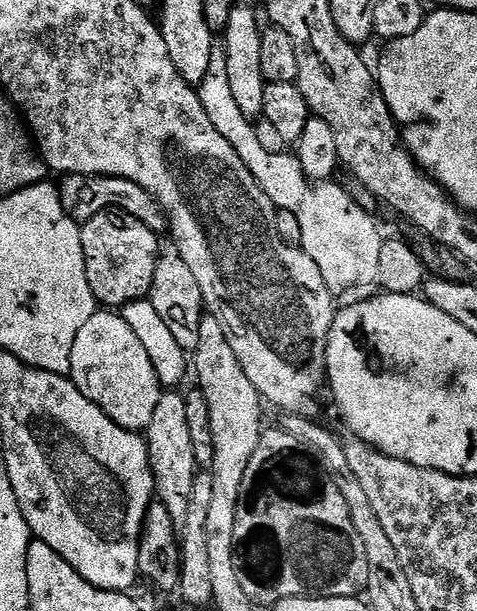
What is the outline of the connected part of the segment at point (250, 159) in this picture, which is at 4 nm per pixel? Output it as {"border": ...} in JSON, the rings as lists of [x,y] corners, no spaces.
{"border":[[[215,48],[212,61],[208,63],[208,75],[204,75],[201,85],[197,86],[200,103],[204,103],[204,111],[208,111],[208,119],[212,119],[212,127],[236,147],[236,155],[244,159],[244,167],[252,171],[252,179],[264,187],[264,195],[272,199],[275,209],[292,211],[296,219],[300,219],[300,235],[304,250],[320,267],[320,275],[324,275],[324,283],[331,294],[346,293],[349,289],[358,289],[361,285],[374,285],[380,271],[380,247],[384,240],[378,234],[378,225],[370,218],[367,210],[361,209],[349,192],[345,193],[335,183],[312,182],[301,169],[298,158],[286,153],[273,153],[258,138],[253,129],[251,118],[240,111],[236,98],[228,83],[228,59],[225,48]]]}

